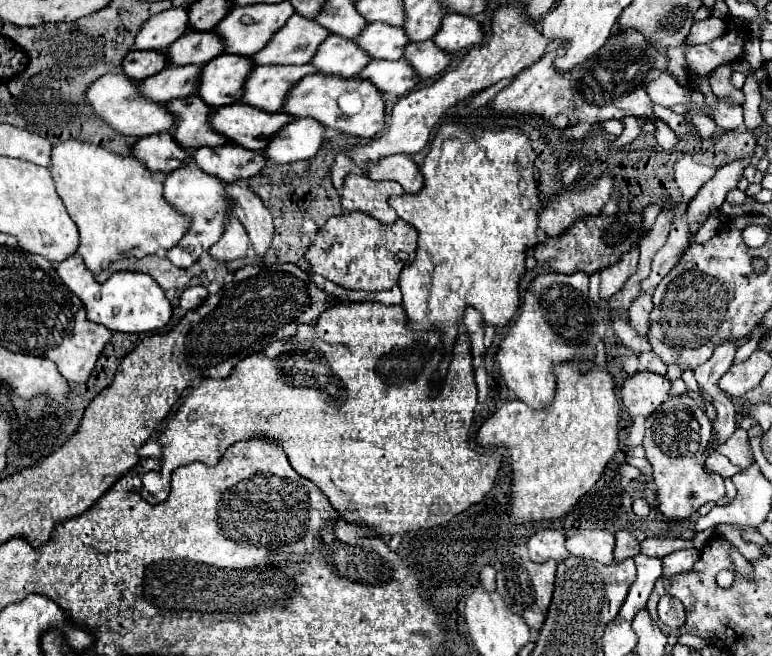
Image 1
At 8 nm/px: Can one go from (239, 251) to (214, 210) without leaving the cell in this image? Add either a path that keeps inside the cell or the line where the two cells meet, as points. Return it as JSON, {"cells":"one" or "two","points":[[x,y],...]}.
{"cells":"two","points":[[209,252],[209,250],[212,248],[212,245],[215,245],[220,240],[221,234],[224,232],[225,218],[230,213]]}

